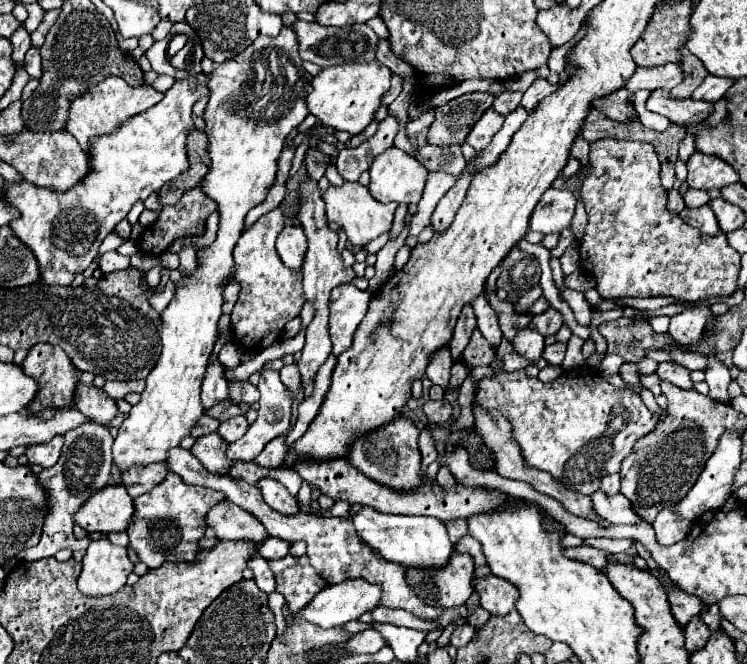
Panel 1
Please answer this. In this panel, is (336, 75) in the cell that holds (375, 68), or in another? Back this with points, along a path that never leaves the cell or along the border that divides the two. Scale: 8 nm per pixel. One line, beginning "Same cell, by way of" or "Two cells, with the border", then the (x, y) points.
Same cell, by way of (355, 72)

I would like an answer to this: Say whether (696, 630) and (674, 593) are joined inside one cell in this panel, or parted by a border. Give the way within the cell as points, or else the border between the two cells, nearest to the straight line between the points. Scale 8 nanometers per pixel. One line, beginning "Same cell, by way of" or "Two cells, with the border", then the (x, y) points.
Two cells, with the border (684, 627), (686, 627), (689, 624), (689, 621), (691, 621), (693, 617), (696, 617), (700, 613)

